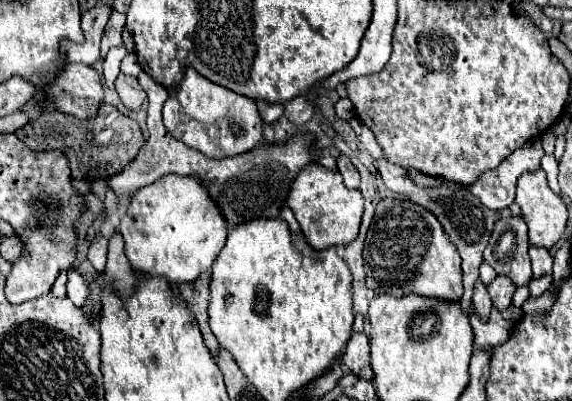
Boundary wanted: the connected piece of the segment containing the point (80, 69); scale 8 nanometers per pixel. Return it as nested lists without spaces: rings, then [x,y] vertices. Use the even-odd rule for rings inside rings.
[[[69,63],[59,79],[49,87],[49,105],[79,119],[95,117],[101,103],[101,77],[89,65]]]

